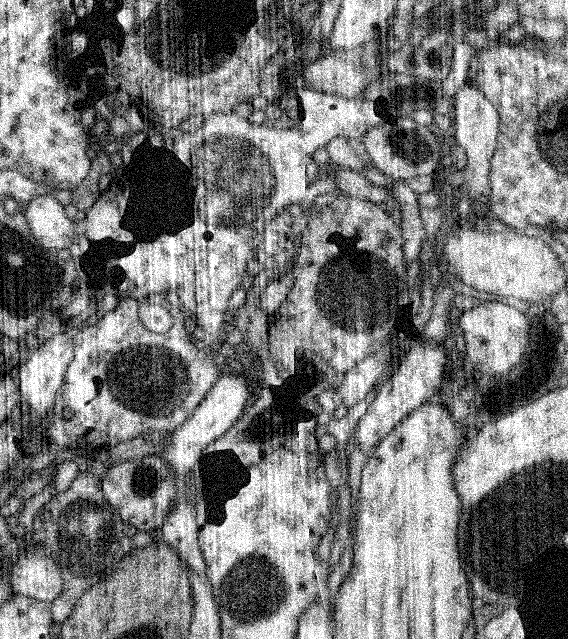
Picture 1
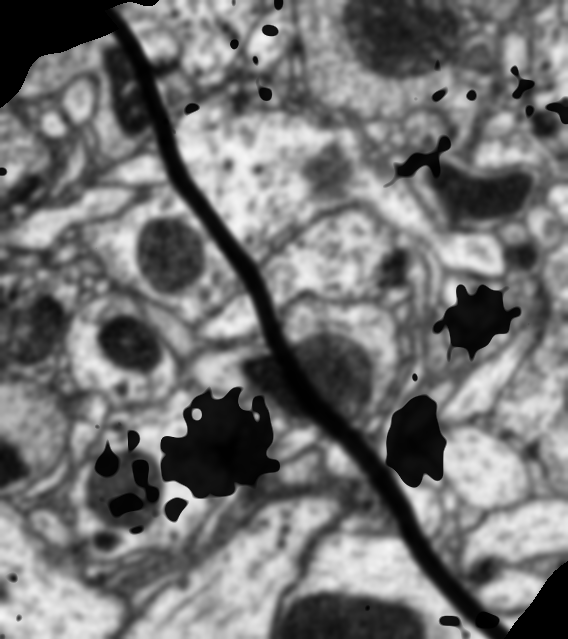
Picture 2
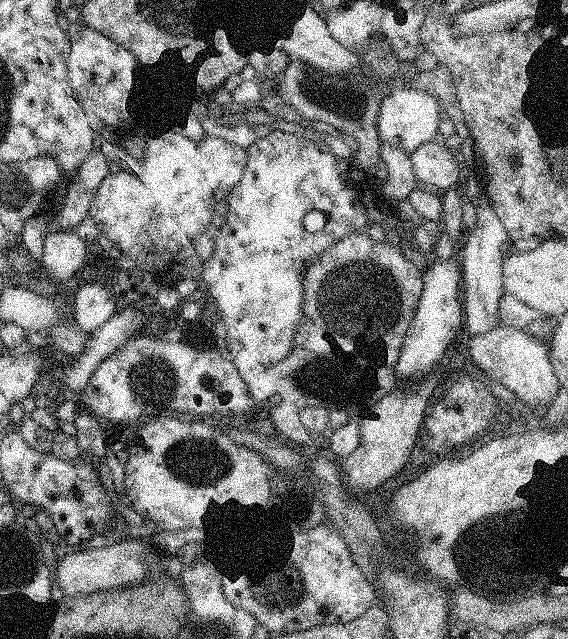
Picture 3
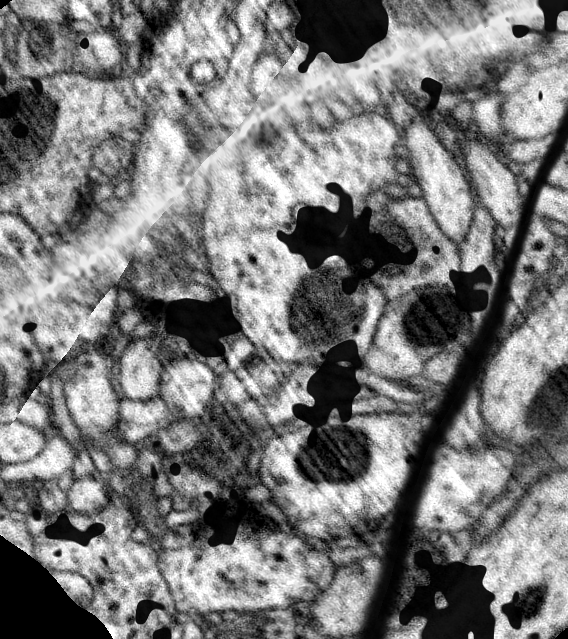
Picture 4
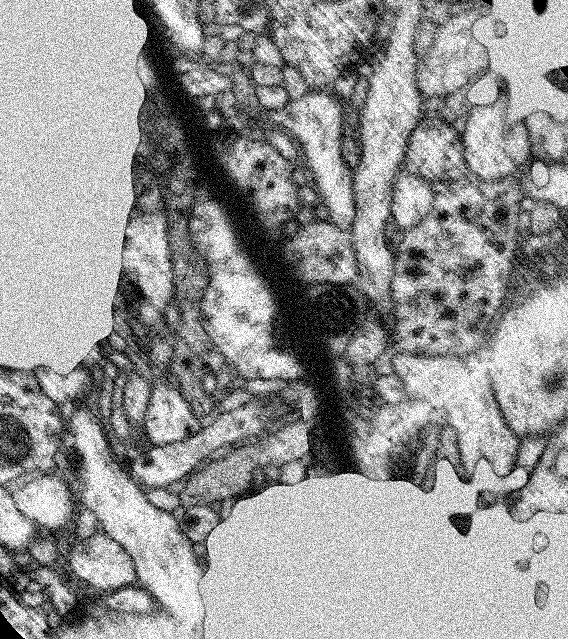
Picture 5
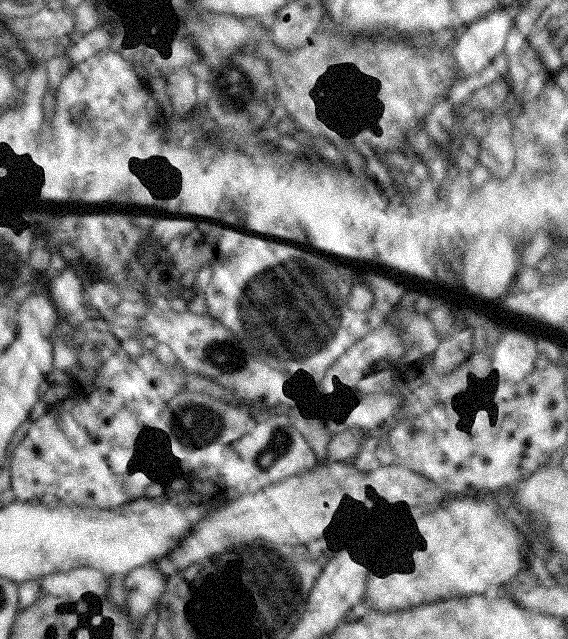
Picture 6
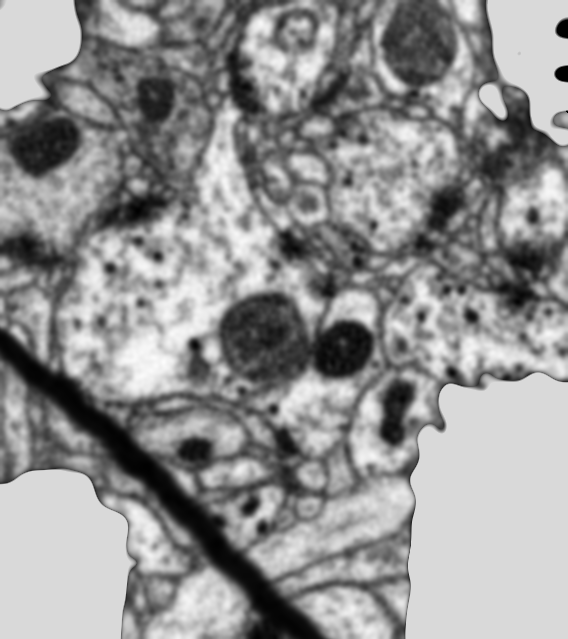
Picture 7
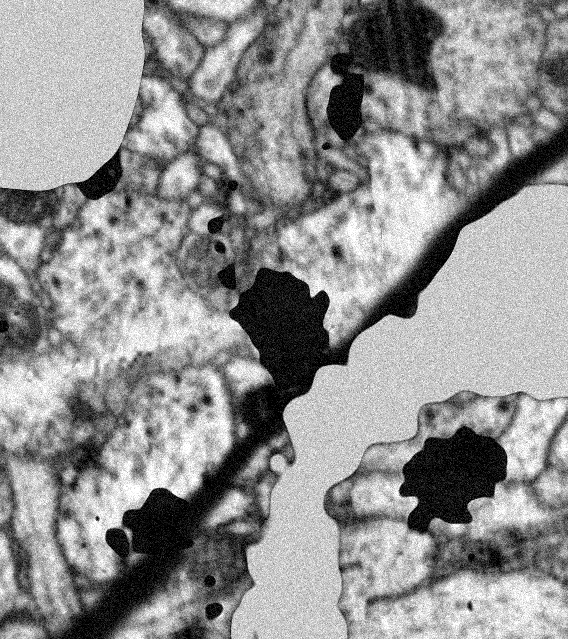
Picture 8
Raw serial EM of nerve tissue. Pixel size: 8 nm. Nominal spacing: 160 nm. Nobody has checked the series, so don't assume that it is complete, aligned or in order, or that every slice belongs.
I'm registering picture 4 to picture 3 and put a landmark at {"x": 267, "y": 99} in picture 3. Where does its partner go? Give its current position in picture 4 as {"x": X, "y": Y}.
{"x": 141, "y": 186}

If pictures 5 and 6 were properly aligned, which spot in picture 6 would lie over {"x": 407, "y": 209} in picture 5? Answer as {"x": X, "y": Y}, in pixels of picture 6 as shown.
{"x": 515, "y": 339}

